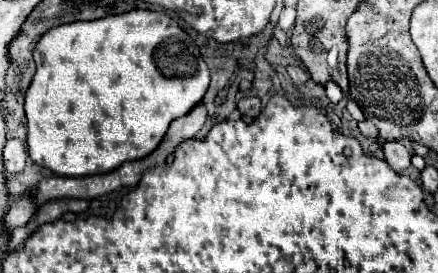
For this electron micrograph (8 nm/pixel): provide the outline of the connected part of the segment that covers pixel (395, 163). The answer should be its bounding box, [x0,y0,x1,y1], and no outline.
[384,142,410,172]

